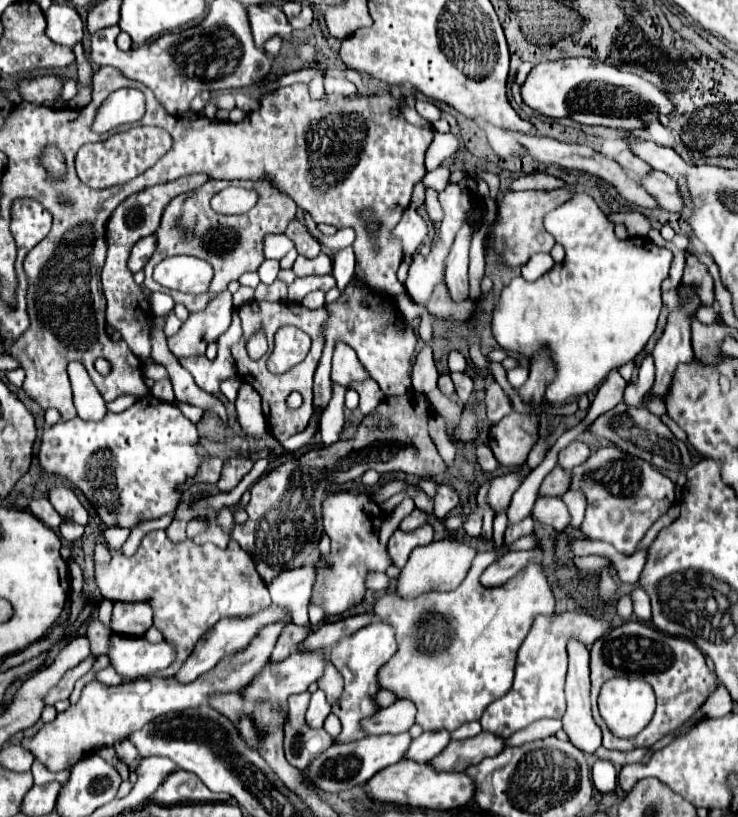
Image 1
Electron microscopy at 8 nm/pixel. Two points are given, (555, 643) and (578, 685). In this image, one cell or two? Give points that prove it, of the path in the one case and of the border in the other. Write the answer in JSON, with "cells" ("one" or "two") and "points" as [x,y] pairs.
{"cells":"two","points":[[561,720],[566,712],[565,684],[568,674],[566,647],[568,641],[575,637],[590,649]]}

